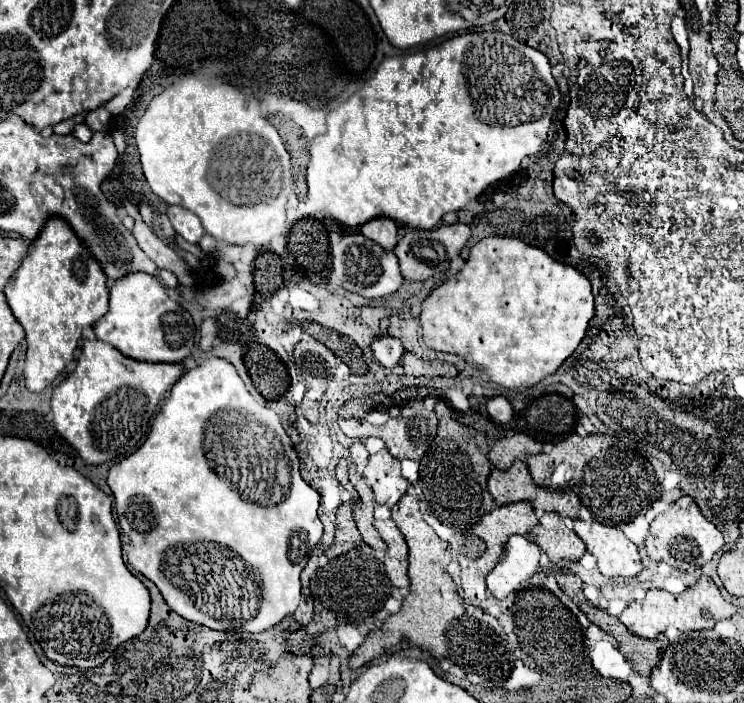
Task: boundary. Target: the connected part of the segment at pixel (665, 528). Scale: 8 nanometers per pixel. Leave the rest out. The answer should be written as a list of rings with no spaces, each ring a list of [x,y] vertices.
[[[688,495],[676,499],[668,507],[668,511],[660,513],[652,521],[648,537],[646,537],[648,557],[654,561],[664,561],[664,563],[668,563],[680,571],[688,571],[688,569],[696,569],[696,567],[704,565],[706,561],[712,559],[712,555],[722,545],[724,545],[724,539],[722,539],[720,531],[716,529],[716,525],[700,513],[696,501]]]

